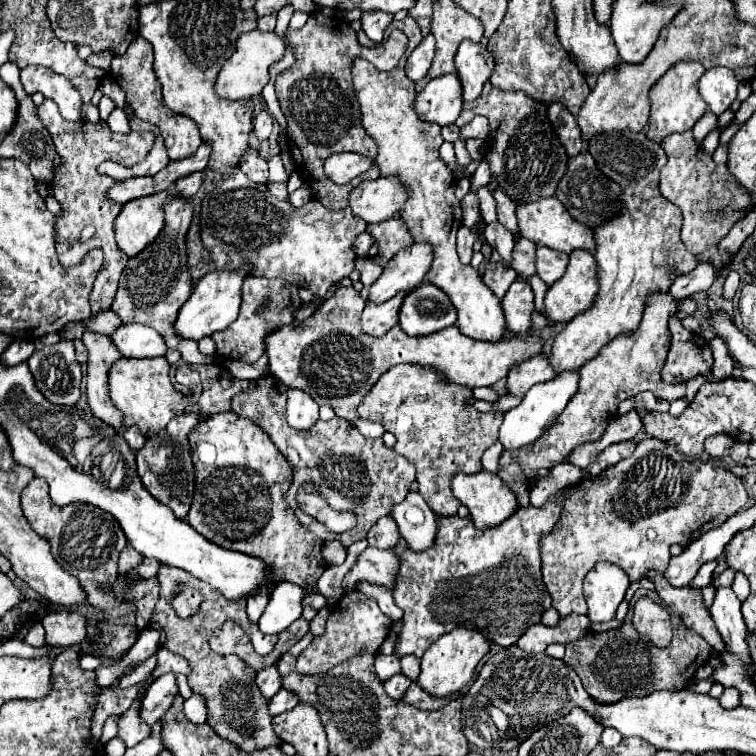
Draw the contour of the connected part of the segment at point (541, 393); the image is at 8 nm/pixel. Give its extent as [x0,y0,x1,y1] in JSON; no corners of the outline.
[499,370,579,450]

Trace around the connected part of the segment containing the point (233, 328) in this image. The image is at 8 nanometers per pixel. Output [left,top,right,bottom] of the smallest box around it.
[213,278,301,364]

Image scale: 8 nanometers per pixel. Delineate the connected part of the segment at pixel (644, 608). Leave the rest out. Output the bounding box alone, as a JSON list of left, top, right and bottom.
[633,598,673,648]

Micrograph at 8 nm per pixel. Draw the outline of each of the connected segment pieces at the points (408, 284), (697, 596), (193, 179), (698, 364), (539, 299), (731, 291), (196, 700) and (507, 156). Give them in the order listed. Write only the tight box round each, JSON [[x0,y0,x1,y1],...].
[[369,242,433,304],[647,570,725,652],[175,172,205,198],[661,316,717,384],[528,274,555,327],[723,274,741,300],[183,694,207,724],[457,82,567,204]]

